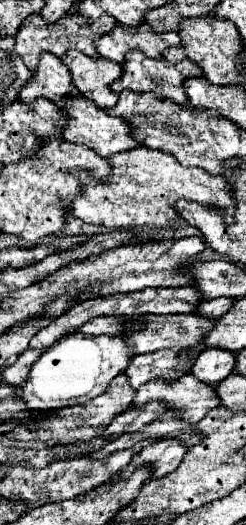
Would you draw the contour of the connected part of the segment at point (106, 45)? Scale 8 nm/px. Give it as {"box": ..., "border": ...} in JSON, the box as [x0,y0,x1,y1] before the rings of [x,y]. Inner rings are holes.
{"box":[96,24,180,64],"border":[[[118,24],[114,30],[98,38],[96,50],[100,56],[110,58],[118,64],[122,64],[124,54],[130,52],[132,48],[142,50],[150,58],[160,58],[162,52],[170,46],[178,46],[180,36],[176,32],[166,32],[166,34],[156,34],[150,24],[140,24],[134,28],[126,28]]]}

